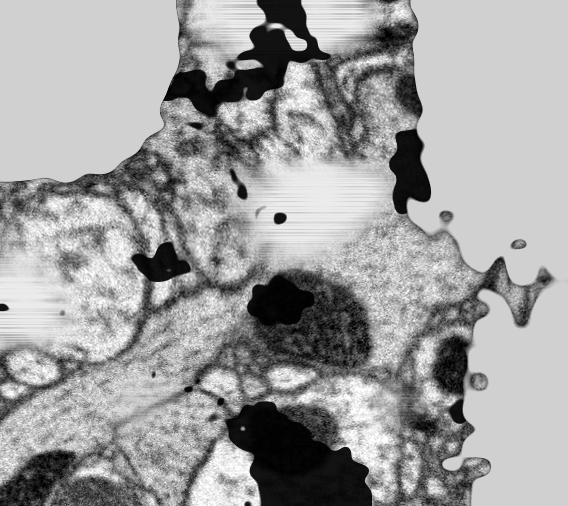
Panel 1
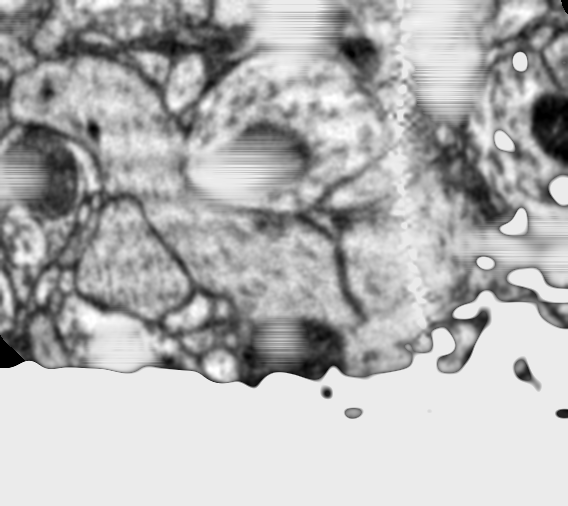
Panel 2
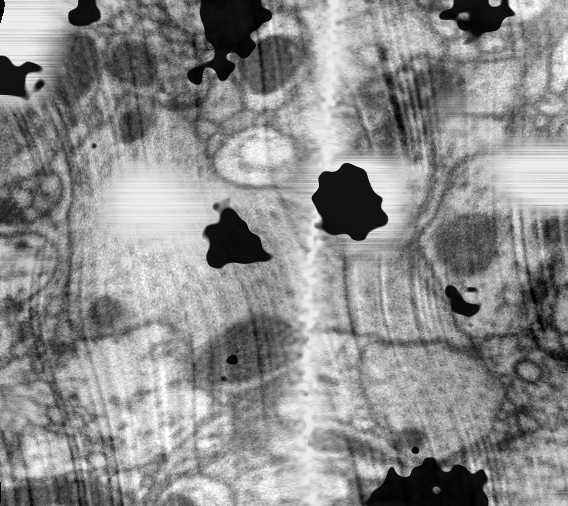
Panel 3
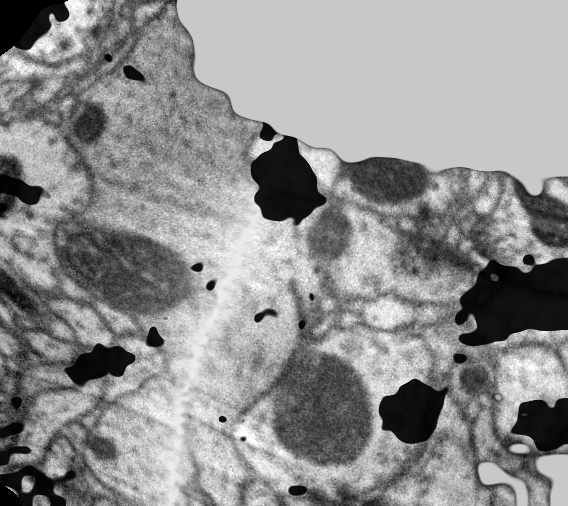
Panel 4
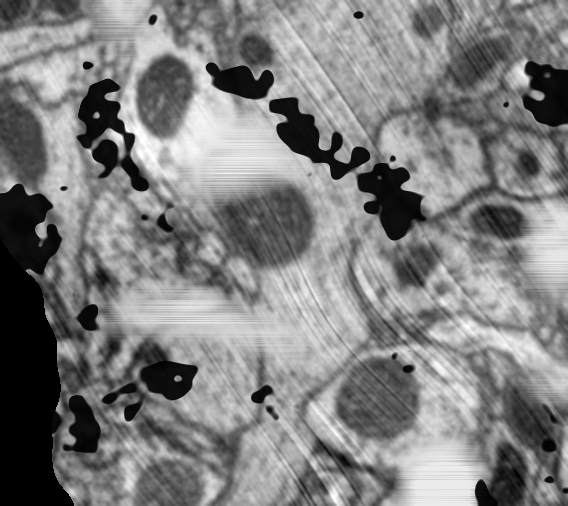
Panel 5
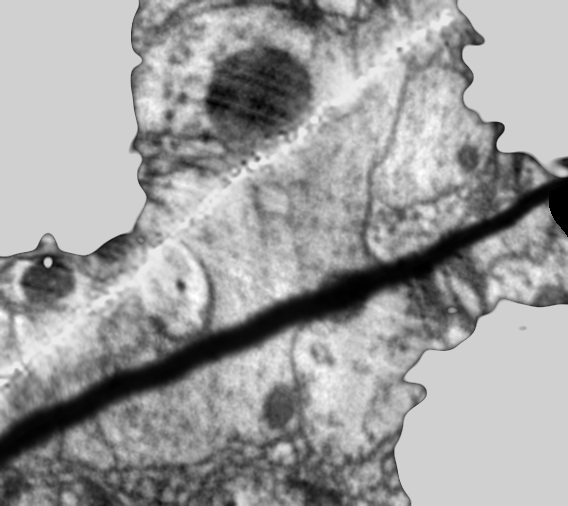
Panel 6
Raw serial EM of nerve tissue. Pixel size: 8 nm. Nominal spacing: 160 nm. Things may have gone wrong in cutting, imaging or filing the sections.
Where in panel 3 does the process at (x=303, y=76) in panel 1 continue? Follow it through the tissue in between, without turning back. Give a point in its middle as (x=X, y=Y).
(x=252, y=158)

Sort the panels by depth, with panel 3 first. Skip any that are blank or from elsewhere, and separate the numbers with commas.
3, 6, 4, 5, 2, 1

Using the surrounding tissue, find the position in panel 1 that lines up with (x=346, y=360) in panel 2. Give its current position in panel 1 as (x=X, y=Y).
(x=303, y=281)

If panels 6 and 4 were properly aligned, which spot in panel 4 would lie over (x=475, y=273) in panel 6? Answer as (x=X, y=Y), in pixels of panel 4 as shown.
(x=3, y=334)

